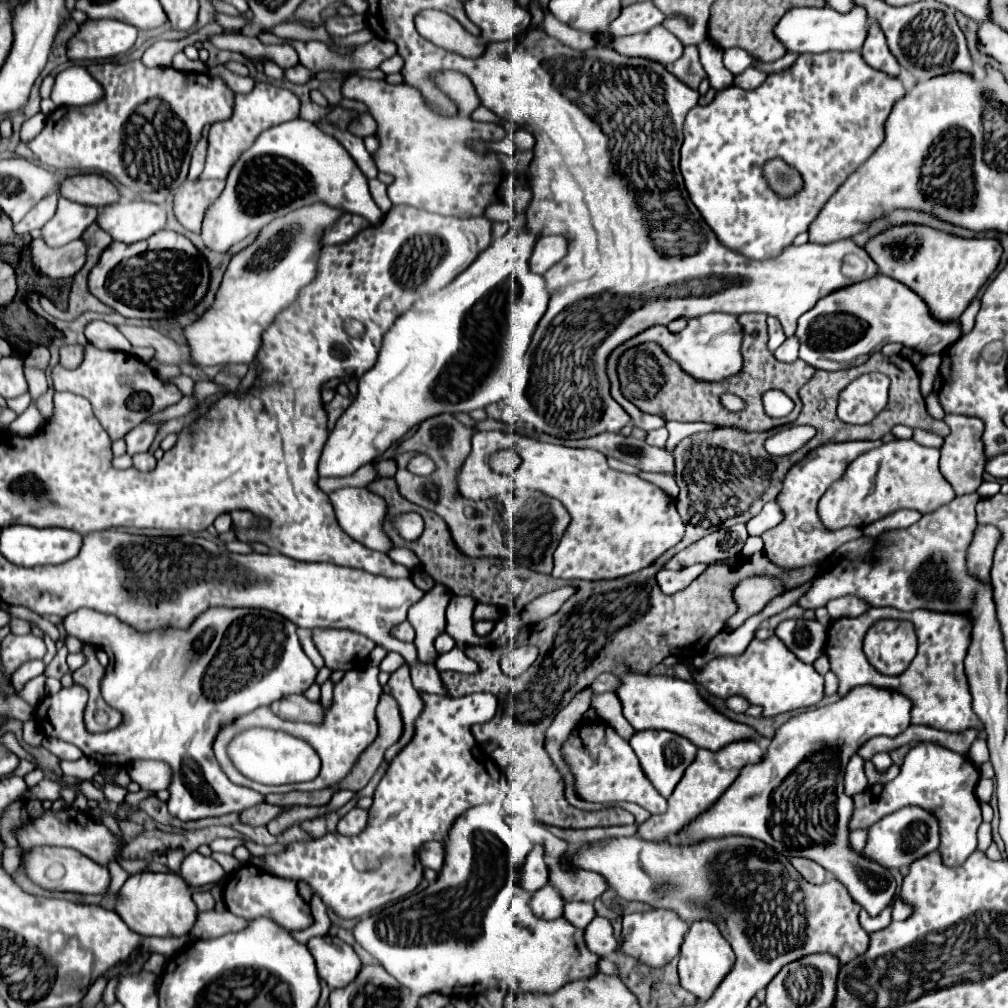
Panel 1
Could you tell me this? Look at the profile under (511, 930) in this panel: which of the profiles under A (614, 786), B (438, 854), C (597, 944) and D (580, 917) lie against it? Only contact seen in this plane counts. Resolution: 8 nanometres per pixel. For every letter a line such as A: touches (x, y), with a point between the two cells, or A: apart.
A: apart
B: touches (446, 855)
C: touches (588, 947)
D: touches (572, 923)

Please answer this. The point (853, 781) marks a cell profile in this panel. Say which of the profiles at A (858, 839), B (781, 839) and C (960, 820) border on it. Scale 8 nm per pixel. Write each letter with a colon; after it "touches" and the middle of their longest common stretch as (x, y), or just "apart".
A: apart
B: touches (843, 776)
C: touches (861, 793)

